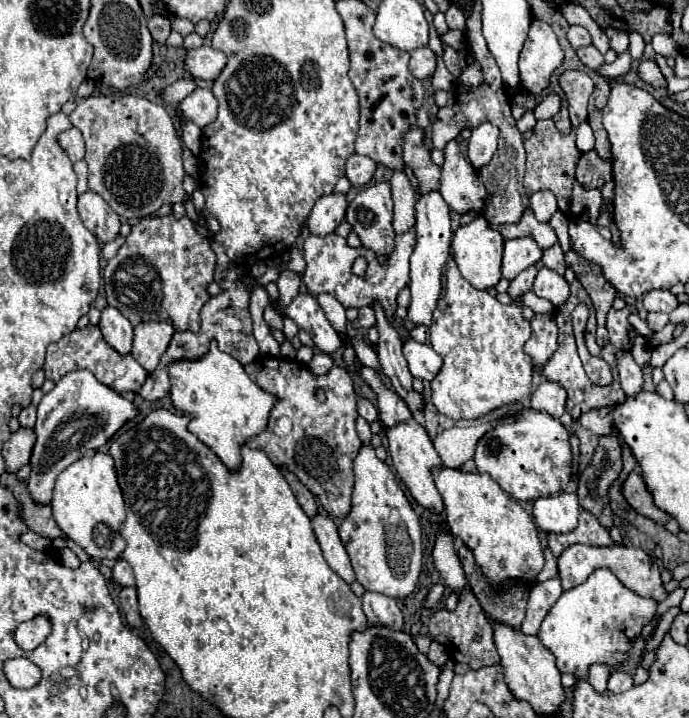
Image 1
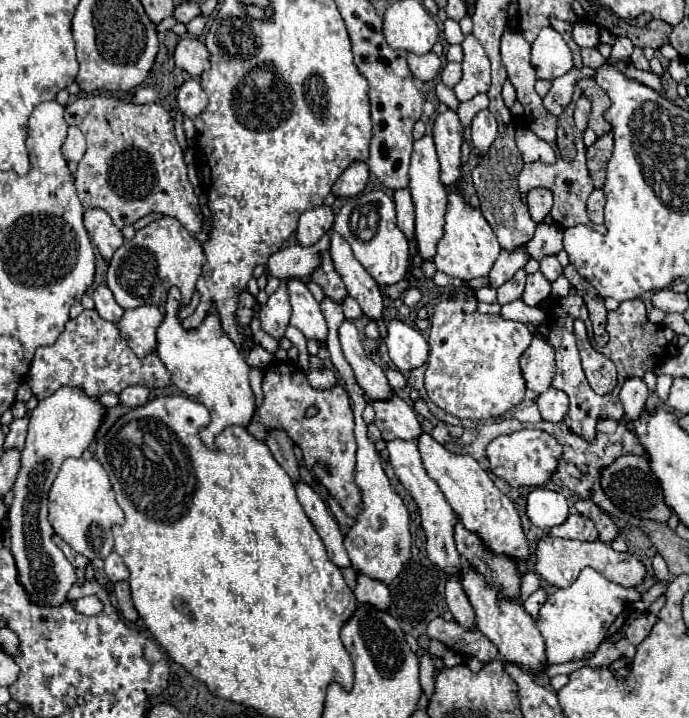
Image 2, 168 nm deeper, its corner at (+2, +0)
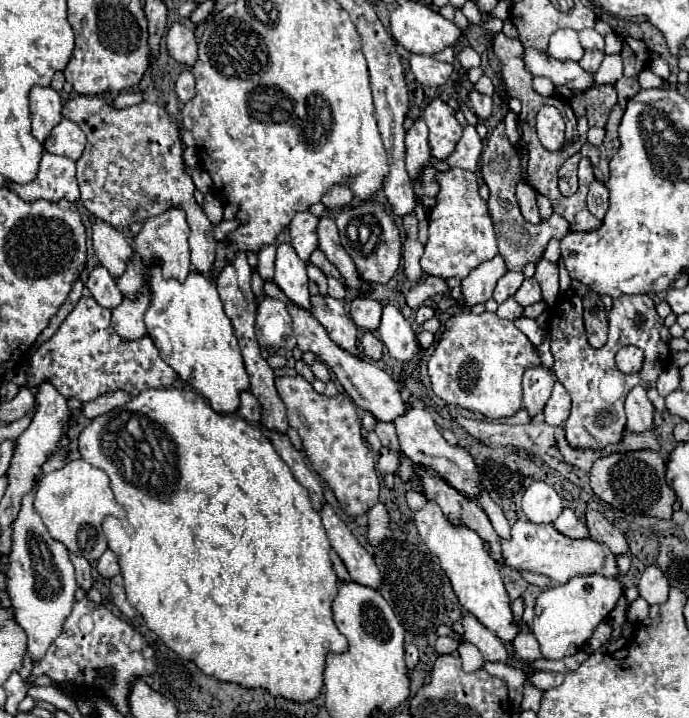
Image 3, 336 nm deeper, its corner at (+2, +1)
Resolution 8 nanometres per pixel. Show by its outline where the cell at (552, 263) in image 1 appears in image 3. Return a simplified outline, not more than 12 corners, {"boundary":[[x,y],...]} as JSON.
{"boundary":[[549,260],[537,264],[535,278],[543,302],[553,306],[559,294],[559,270]]}

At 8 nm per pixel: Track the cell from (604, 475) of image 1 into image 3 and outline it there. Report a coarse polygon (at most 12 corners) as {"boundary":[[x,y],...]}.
{"boundary":[[587,512],[589,538],[615,556],[629,550],[625,536],[601,512]]}

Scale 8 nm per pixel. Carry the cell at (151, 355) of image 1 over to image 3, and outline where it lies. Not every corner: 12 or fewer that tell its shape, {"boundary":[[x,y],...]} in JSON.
{"boundary":[[149,294],[123,298],[111,326],[125,340],[147,334],[143,314]]}

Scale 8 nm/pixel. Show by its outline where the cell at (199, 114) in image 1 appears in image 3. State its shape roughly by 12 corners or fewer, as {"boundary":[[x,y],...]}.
{"boundary":[[183,70],[175,82],[181,102],[195,96],[195,78]]}

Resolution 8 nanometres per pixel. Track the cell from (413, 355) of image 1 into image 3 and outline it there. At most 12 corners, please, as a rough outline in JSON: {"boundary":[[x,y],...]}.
{"boundary":[[393,304],[377,332],[389,354],[407,362],[419,352],[411,324]]}

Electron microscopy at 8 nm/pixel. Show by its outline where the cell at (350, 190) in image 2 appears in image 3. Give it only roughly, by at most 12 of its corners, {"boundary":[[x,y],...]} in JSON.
{"boundary":[[333,186],[321,198],[325,208],[347,206],[353,192],[347,186]]}

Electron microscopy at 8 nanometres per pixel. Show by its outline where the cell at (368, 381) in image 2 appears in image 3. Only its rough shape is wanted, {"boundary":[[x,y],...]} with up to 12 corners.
{"boundary":[[311,296],[311,314],[341,348],[359,356],[357,328],[341,300]]}

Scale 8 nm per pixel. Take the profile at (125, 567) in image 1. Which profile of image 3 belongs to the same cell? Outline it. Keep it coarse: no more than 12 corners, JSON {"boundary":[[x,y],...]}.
{"boundary":[[105,550],[97,560],[97,572],[103,578],[119,574],[117,556]]}

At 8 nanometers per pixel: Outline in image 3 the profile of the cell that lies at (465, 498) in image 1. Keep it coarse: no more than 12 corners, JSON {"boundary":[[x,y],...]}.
{"boundary":[[425,408],[395,430],[401,452],[465,496],[481,490],[469,452],[451,446]]}

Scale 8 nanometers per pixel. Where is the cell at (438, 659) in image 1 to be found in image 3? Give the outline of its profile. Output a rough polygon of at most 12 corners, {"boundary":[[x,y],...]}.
{"boundary":[[449,636],[435,642],[439,654],[451,654],[457,650],[457,642]]}

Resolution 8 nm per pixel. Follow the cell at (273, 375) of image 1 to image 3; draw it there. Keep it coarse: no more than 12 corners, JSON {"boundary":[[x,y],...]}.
{"boundary":[[275,384],[313,470],[349,516],[379,500],[355,404]]}

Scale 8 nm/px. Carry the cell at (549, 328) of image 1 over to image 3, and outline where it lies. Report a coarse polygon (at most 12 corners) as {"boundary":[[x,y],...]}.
{"boundary":[[539,366],[523,374],[523,408],[543,412],[555,376]]}

